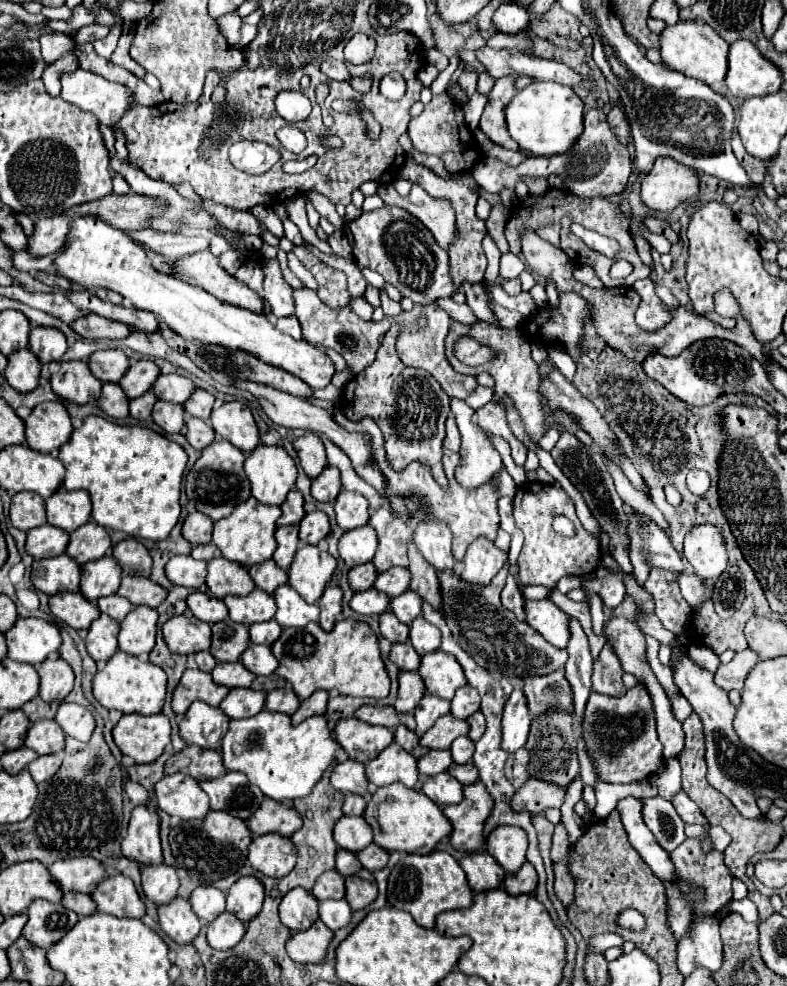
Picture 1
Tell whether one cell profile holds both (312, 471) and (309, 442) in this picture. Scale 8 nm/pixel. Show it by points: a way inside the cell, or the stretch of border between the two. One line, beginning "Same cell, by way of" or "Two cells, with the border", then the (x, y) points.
Same cell, by way of (305, 457)

